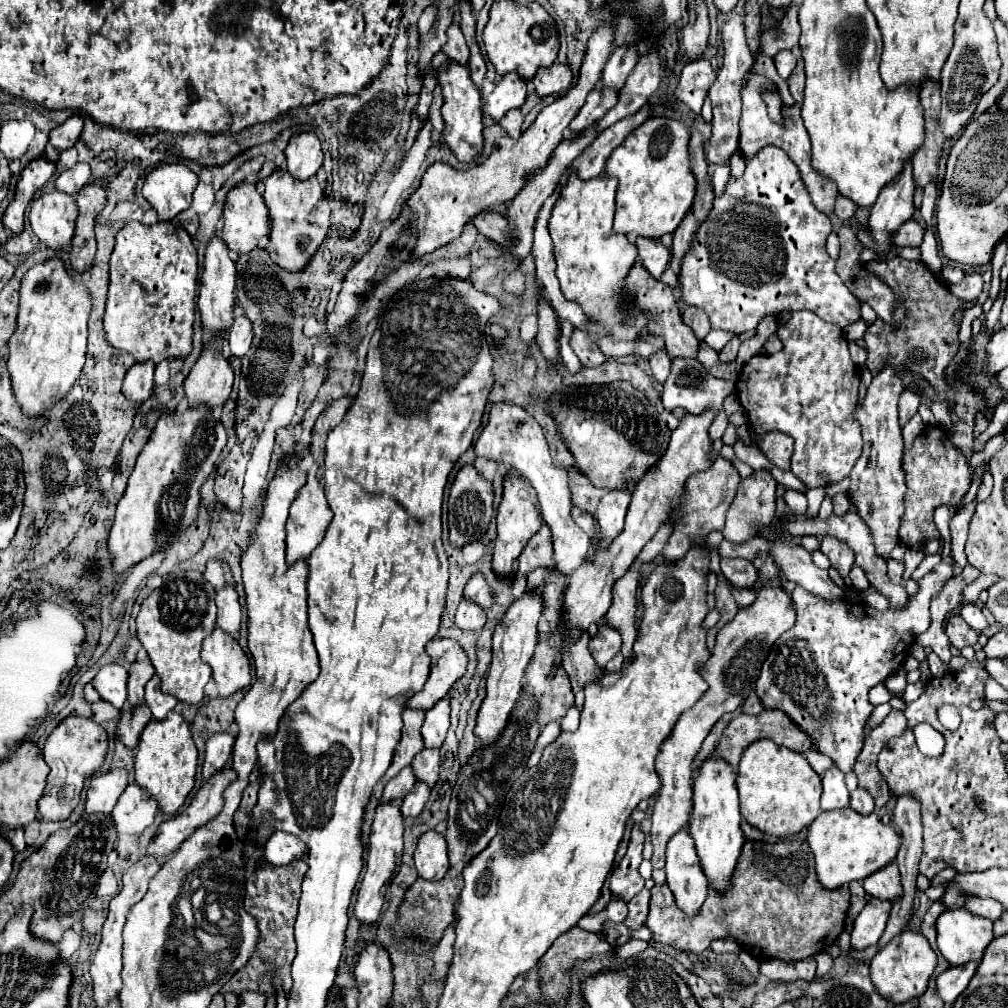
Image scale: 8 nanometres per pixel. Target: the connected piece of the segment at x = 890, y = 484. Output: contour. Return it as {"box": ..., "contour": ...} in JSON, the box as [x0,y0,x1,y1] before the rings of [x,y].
{"box":[850,365,904,559],"contour":[[[888,365],[884,367],[866,391],[862,409],[856,409],[856,419],[862,425],[864,449],[850,473],[850,501],[856,503],[860,517],[868,523],[876,553],[884,559],[898,543],[900,517],[904,513],[904,471],[902,471],[902,429],[898,425],[898,399],[904,393],[904,383],[898,371]]]}

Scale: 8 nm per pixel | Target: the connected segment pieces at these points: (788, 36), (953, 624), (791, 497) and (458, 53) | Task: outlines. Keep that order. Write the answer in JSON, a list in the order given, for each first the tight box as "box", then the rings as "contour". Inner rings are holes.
[{"box":[760,5,800,57],"contour":[[[792,5],[786,11],[786,17],[778,21],[778,27],[762,31],[760,37],[760,53],[766,57],[774,57],[782,49],[794,49],[800,39],[800,25],[798,25],[798,5]]]},{"box":[944,615,980,649],"contour":[[[952,615],[944,629],[946,629],[946,635],[948,635],[952,647],[956,647],[956,649],[978,643],[980,631],[974,631],[972,627],[968,627],[968,623],[964,623],[964,619],[960,619],[960,615]]]},{"box":[784,489,808,515],"contour":[[[788,489],[786,495],[784,495],[784,501],[786,505],[792,509],[792,513],[796,515],[804,515],[808,511],[808,501],[806,501],[806,495],[800,493],[800,491],[794,491],[794,489]]]},{"box":[442,21,470,65],"contour":[[[454,21],[452,27],[448,27],[446,35],[448,35],[448,41],[446,41],[446,45],[442,47],[442,51],[444,51],[450,59],[466,65],[470,53],[468,53],[466,39],[464,39],[464,35],[462,35],[462,31],[460,31],[460,25]]]}]

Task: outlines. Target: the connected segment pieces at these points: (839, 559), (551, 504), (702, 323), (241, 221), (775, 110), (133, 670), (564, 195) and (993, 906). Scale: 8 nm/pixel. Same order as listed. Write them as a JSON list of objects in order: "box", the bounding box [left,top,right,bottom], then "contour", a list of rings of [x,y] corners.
[{"box":[820,535,854,577],"contour":[[[830,535],[822,537],[820,551],[830,559],[832,567],[834,567],[842,577],[846,577],[846,575],[850,573],[850,569],[852,569],[852,565],[854,565],[854,551],[852,551],[848,545],[844,545],[840,539],[830,537]]]},{"box":[474,403,590,577],"contour":[[[494,403],[490,409],[488,425],[482,429],[482,433],[474,445],[474,453],[476,453],[476,457],[504,463],[512,471],[524,475],[524,478],[536,489],[542,519],[546,525],[550,525],[552,537],[554,537],[556,571],[560,571],[560,575],[564,575],[564,577],[570,577],[576,569],[584,567],[584,563],[588,563],[590,539],[570,517],[572,503],[570,503],[568,476],[565,470],[552,463],[548,441],[544,437],[540,423],[526,409],[522,409],[518,405]]]},{"box":[684,307,710,339],"contour":[[[686,307],[684,313],[684,323],[692,327],[692,331],[696,333],[698,339],[704,339],[710,331],[710,323],[708,323],[708,315],[704,315],[704,311],[696,311],[696,307]]]},{"box":[222,183,268,253],"contour":[[[240,183],[226,195],[222,209],[222,239],[236,253],[250,253],[268,235],[268,209],[252,183]]]},{"box":[764,91,782,121],"contour":[[[774,91],[774,93],[764,93],[764,101],[768,105],[768,115],[774,119],[774,121],[780,121],[780,107],[782,107],[782,99],[780,95]]]},{"box":[128,659,154,707],"contour":[[[150,659],[132,663],[128,673],[130,673],[130,677],[128,677],[128,703],[132,707],[144,705],[144,685],[154,675],[154,667],[152,667]]]},{"box":[548,171,646,339],"contour":[[[572,171],[566,185],[560,189],[560,199],[554,203],[548,221],[548,231],[554,241],[554,257],[558,265],[556,277],[560,279],[560,289],[566,299],[576,301],[586,315],[598,321],[598,325],[588,329],[588,333],[598,339],[604,331],[610,331],[616,339],[634,339],[646,329],[644,315],[624,315],[618,307],[624,291],[622,279],[636,261],[636,245],[632,245],[626,235],[612,231],[616,187],[618,183],[606,175],[582,181],[576,171]]]},{"box":[964,897,1004,921],"contour":[[[972,897],[966,901],[964,905],[970,913],[974,915],[980,915],[980,917],[986,917],[990,921],[996,921],[1002,917],[1004,913],[1004,907],[1000,907],[1000,903],[996,903],[996,899],[980,899],[980,897]]]}]

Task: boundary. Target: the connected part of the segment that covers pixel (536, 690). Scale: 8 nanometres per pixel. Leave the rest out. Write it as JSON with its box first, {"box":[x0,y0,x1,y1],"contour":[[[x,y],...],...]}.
{"box":[524,633,574,727],"contour":[[[540,633],[536,653],[532,663],[526,669],[524,677],[524,693],[534,695],[540,703],[540,713],[536,721],[544,727],[552,719],[560,719],[566,715],[566,711],[574,705],[574,694],[570,679],[564,669],[558,668],[554,679],[548,679],[550,667],[558,663],[559,651],[550,647],[548,635]]]}

